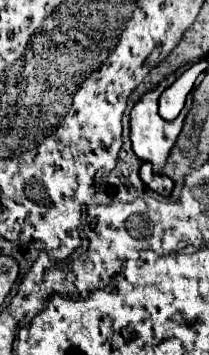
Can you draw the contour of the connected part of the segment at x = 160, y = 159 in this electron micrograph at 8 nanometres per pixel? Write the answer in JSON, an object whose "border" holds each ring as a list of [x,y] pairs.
{"border":[[[162,81],[154,91],[148,91],[138,103],[136,103],[136,107],[132,109],[132,121],[130,121],[130,125],[132,125],[132,133],[130,133],[130,139],[132,139],[132,149],[134,149],[134,153],[142,159],[142,161],[150,161],[152,163],[152,169],[156,169],[156,173],[160,173],[162,171],[162,167],[166,165],[166,159],[168,159],[168,155],[170,155],[170,149],[172,149],[172,145],[176,143],[176,137],[178,137],[178,133],[180,133],[180,129],[182,129],[182,115],[178,117],[178,119],[172,119],[172,121],[166,121],[166,119],[162,119],[160,117],[160,113],[158,113],[158,99],[160,99],[160,95],[162,95],[162,91],[168,87],[170,83],[168,81]]]}

